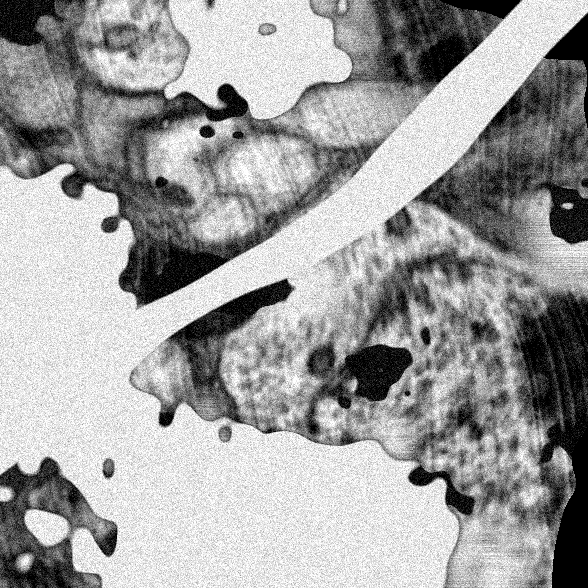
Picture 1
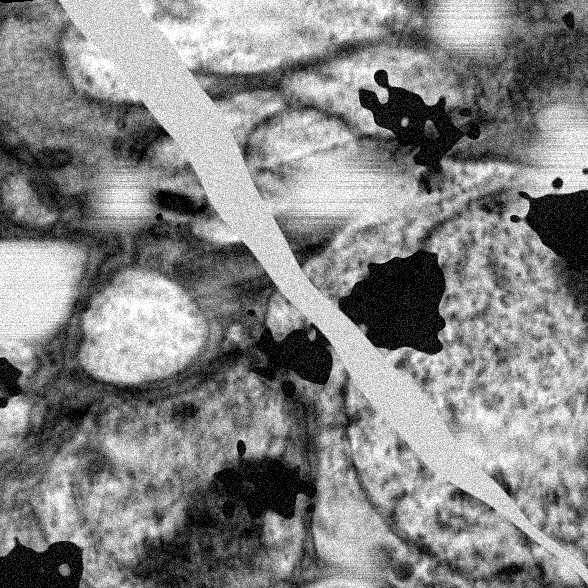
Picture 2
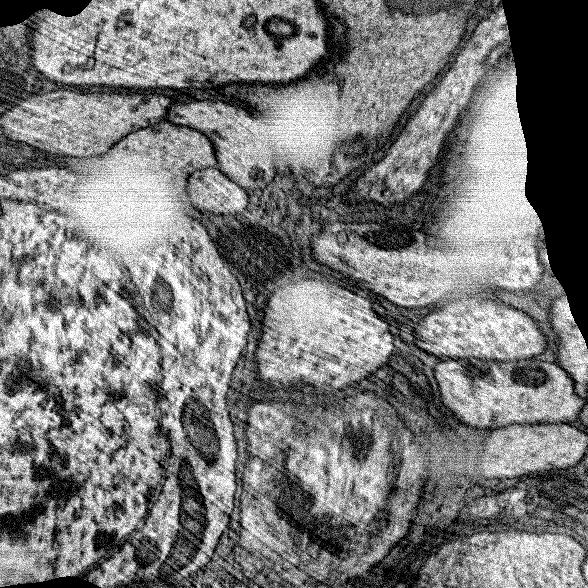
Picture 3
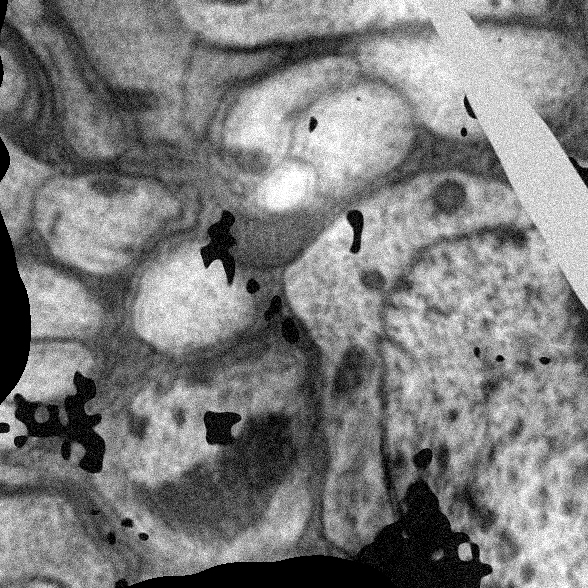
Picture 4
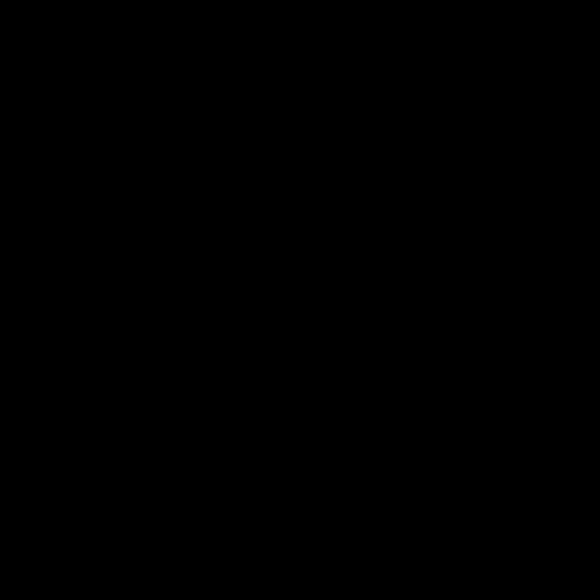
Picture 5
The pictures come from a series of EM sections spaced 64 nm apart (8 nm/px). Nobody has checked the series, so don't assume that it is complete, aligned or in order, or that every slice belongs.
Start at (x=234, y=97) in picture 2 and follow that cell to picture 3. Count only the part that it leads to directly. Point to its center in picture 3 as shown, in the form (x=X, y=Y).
(x=245, y=146)

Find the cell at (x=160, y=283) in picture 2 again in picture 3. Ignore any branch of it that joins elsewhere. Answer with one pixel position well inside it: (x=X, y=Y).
(x=329, y=330)

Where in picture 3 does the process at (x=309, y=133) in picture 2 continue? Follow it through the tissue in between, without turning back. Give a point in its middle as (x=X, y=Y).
(x=154, y=160)

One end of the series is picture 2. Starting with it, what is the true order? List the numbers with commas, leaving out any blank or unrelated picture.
2, 4, 1, 3

